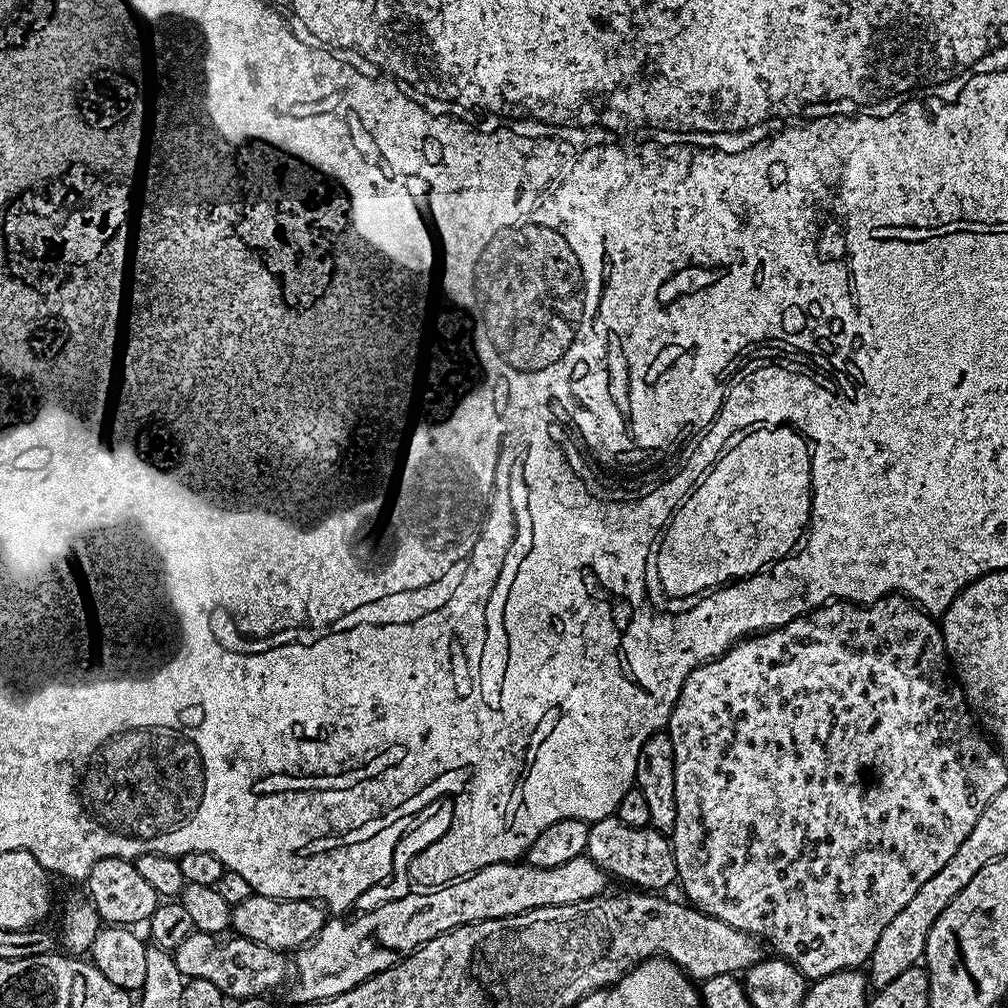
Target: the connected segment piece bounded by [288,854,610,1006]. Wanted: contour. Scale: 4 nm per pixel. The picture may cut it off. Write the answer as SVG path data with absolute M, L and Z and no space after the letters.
M587 854L578 858L570 858L570 862L562 862L562 866L534 866L527 862L505 862L487 864L476 872L469 872L451 882L441 883L441 888L433 892L416 892L413 896L400 896L397 900L388 900L353 920L325 919L322 930L311 944L295 949L294 979L288 996L294 1003L307 1006L315 1000L330 1000L342 994L382 970L393 968L405 956L412 955L416 949L426 942L438 938L455 928L467 924L477 924L483 920L497 920L507 916L517 916L530 910L538 910L546 906L566 906L574 902L589 900L595 896L605 895L604 888L610 883L608 873L603 872Z

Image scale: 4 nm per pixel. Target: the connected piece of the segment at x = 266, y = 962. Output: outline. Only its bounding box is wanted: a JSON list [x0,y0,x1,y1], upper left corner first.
[174,930,290,1001]

